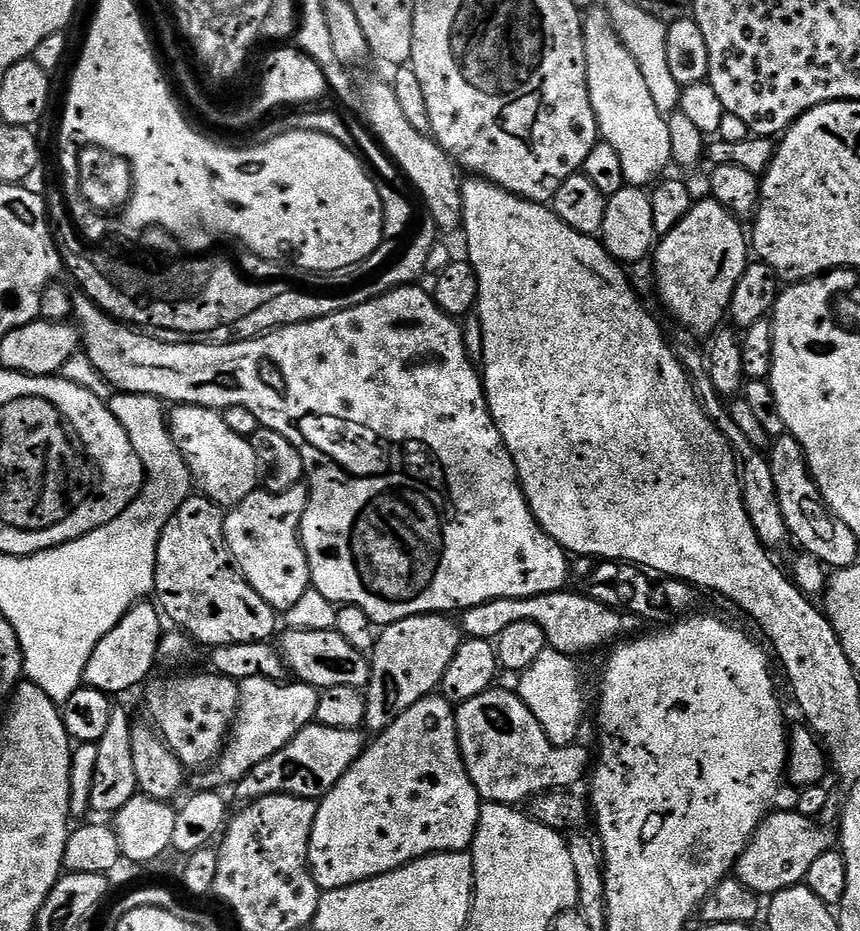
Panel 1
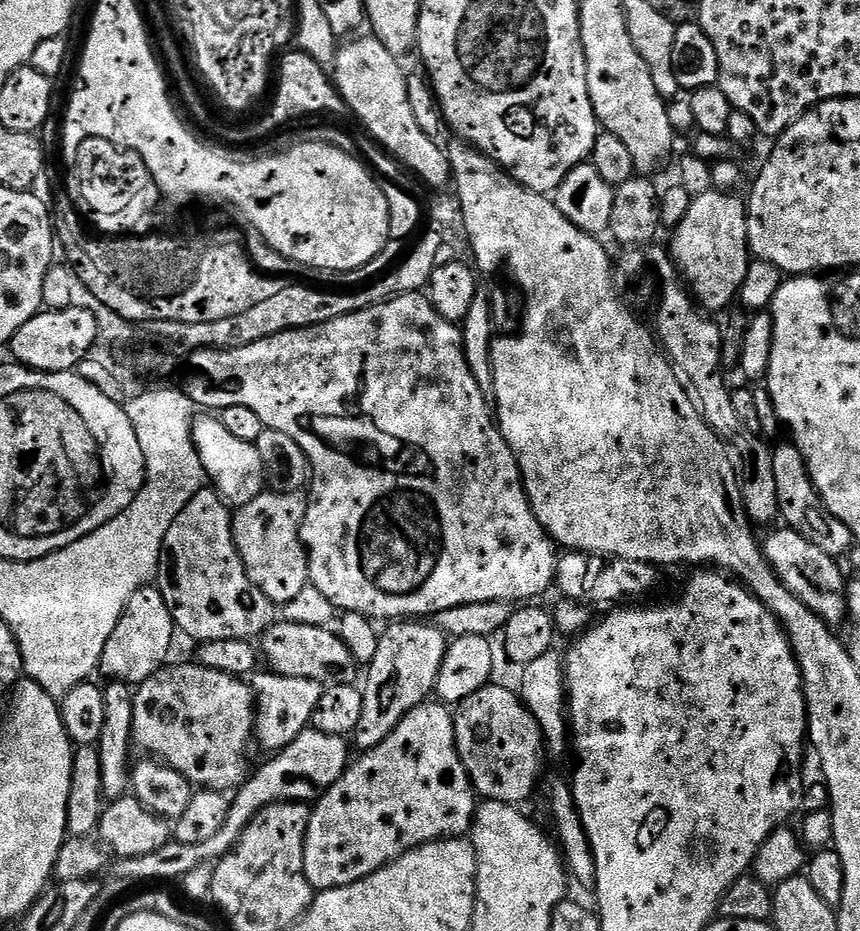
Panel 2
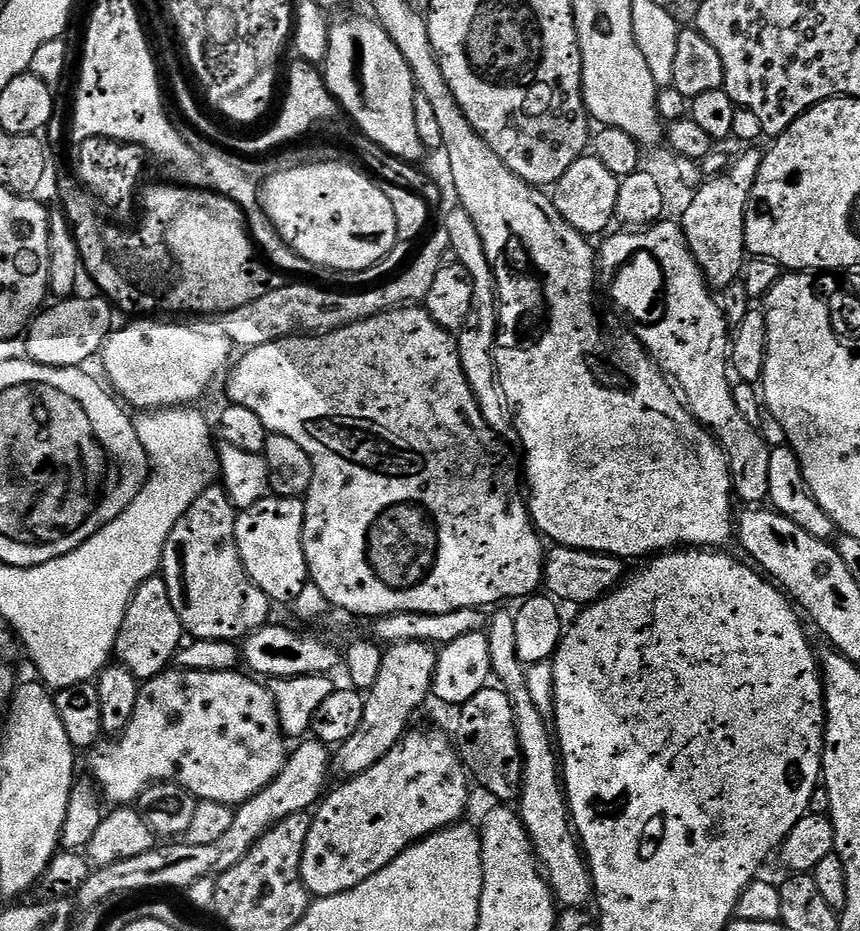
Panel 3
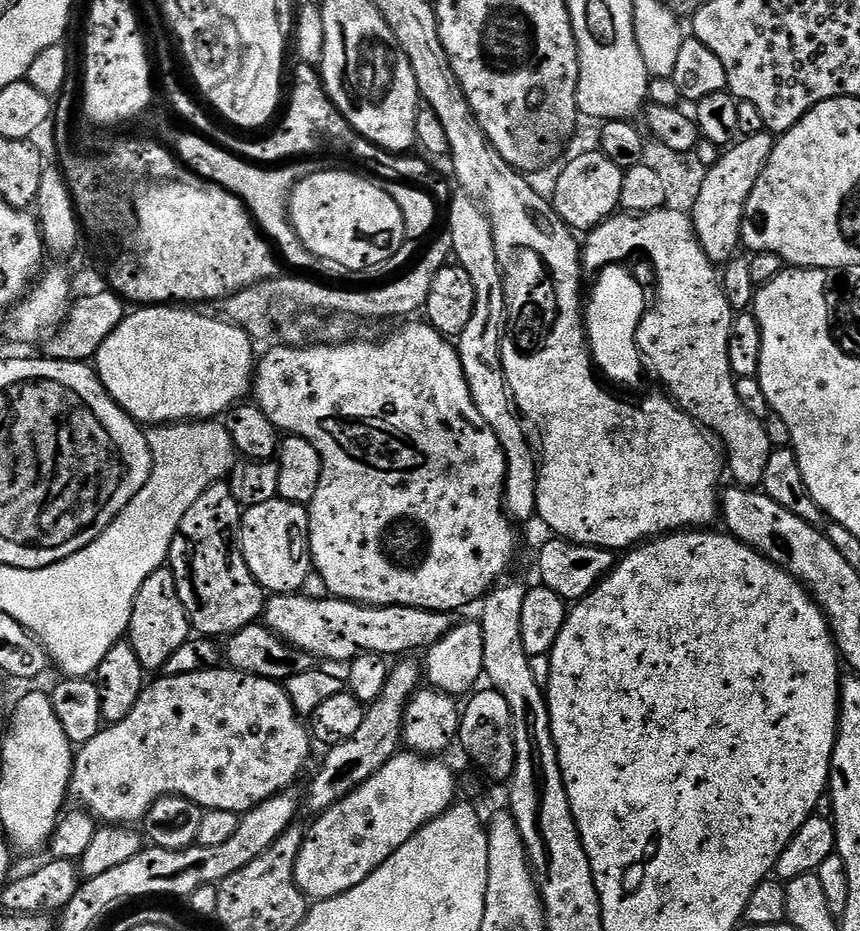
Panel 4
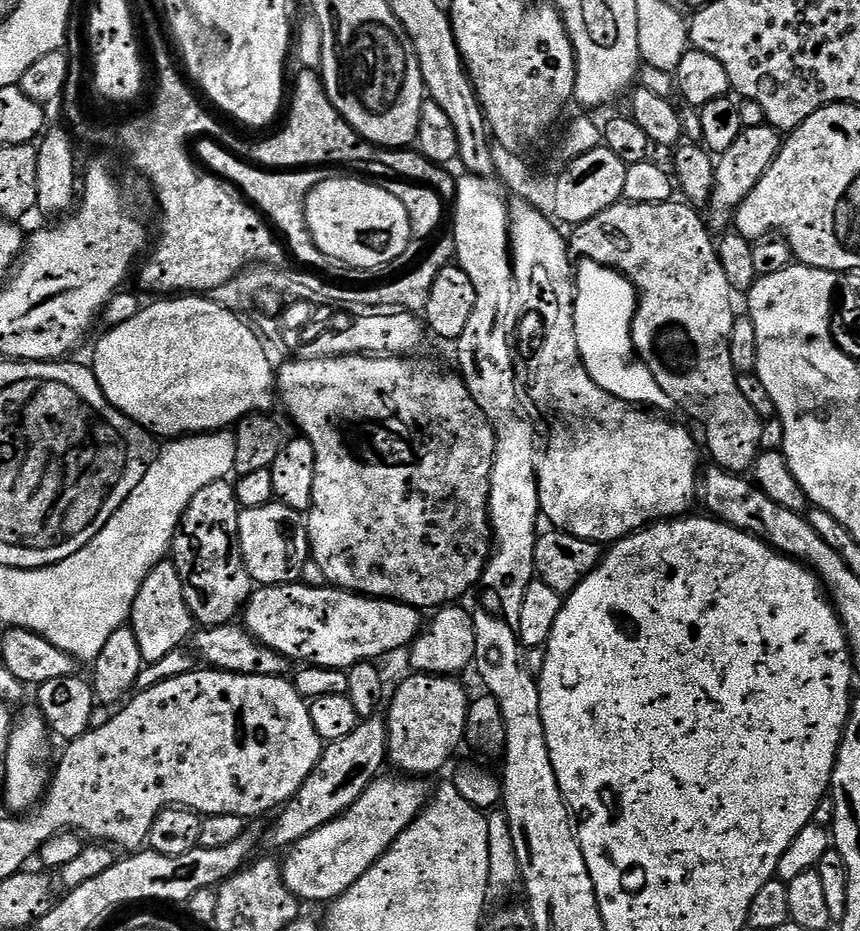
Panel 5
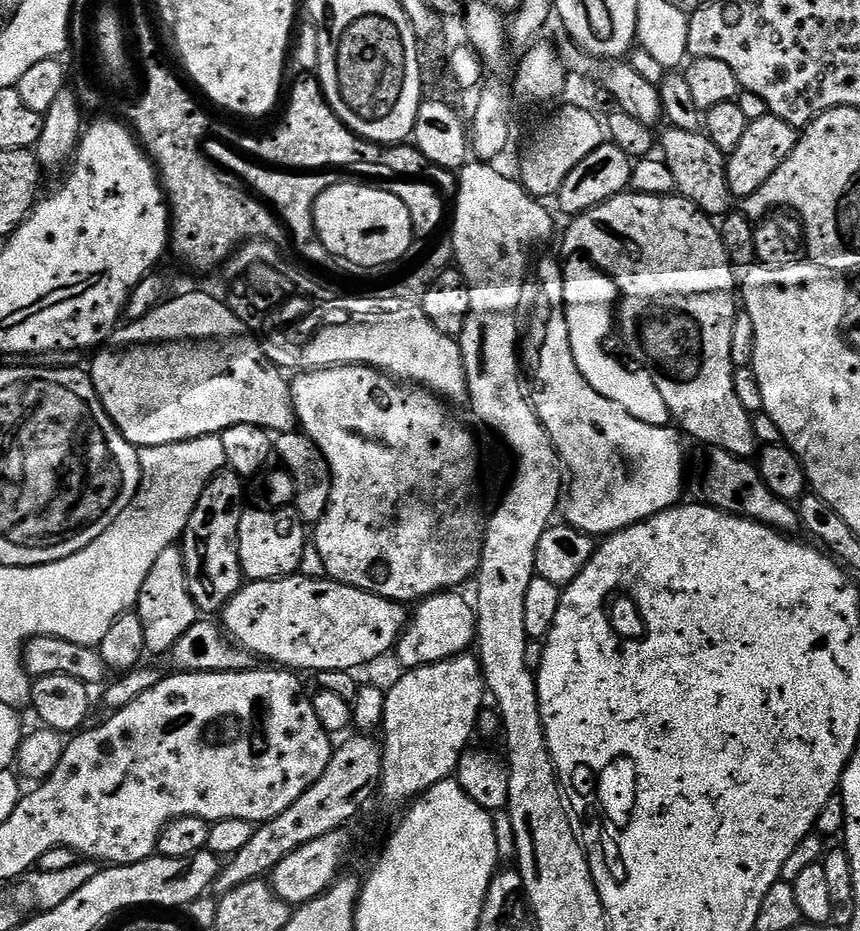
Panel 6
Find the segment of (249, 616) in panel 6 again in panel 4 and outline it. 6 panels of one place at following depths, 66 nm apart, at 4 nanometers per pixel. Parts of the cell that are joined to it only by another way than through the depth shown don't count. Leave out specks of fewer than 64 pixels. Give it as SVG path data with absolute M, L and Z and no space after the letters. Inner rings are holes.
M272 594L267 597L262 620L274 635L281 636L294 648L309 652L314 658L325 656L328 660L347 662L362 652L373 652L385 658L400 658L405 654L416 654L412 652L418 651L419 648L421 650L433 648L438 641L446 638L451 628L456 627L458 616L456 612L435 612L429 608L401 604L391 604L382 608L379 604L355 604L353 600L335 598L315 600L302 594Z

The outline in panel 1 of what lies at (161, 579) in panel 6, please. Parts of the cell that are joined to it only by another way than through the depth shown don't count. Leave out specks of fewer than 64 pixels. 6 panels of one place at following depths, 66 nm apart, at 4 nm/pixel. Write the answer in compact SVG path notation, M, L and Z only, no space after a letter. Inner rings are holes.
M152 602L134 605L116 623L114 630L110 630L110 634L106 634L102 642L98 642L84 671L84 684L87 687L109 694L128 692L131 688L138 687L140 683L143 685L153 675L151 674L152 667L158 664L160 646L166 635L166 627L164 628L165 621L162 619L161 609L155 603L152 603L153 605L148 603Z

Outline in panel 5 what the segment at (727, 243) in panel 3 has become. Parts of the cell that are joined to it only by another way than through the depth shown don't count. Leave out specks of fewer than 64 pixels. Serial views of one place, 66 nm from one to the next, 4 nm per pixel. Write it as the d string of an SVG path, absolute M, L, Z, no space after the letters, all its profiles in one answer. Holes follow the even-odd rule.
M765 122L753 128L745 128L742 134L738 134L738 138L734 141L734 146L730 146L730 150L719 153L718 159L715 161L710 201L710 209L712 208L710 224L713 229L724 230L729 227L736 207L746 198L746 194L750 194L750 190L754 190L754 186L758 186L758 182L762 182L762 174L766 174L766 170L779 154L781 143L781 133Z

